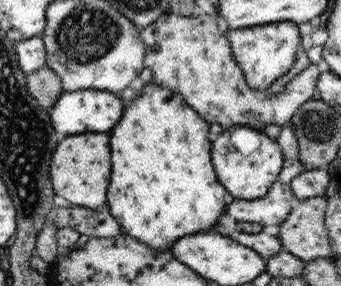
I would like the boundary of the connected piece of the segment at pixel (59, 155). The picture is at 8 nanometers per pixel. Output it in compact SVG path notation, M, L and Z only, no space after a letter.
M85 132L62 137L51 157L49 181L54 195L74 206L95 208L106 203L105 189L109 185L109 135L107 132Z

